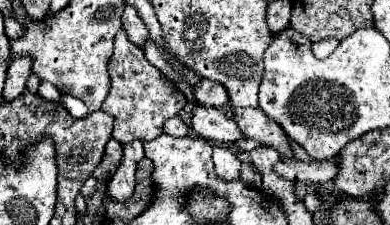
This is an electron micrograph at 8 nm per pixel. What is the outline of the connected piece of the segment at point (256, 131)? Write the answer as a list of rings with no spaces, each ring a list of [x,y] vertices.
[[[227,105],[227,109],[233,113],[233,121],[239,125],[239,131],[245,137],[255,139],[263,147],[275,149],[281,157],[295,159],[295,153],[291,149],[291,141],[289,141],[287,133],[283,133],[283,129],[275,121],[271,121],[263,113],[261,107],[231,107],[231,105]]]

